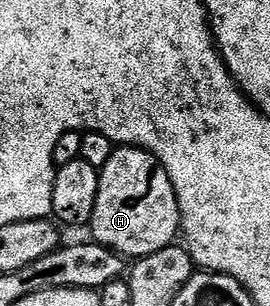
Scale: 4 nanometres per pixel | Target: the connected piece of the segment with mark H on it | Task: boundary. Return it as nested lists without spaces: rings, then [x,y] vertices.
[[[120,145],[111,154],[109,164],[103,166],[99,176],[99,195],[96,196],[95,211],[92,212],[89,223],[90,230],[90,237],[100,246],[108,246],[110,250],[114,250],[127,260],[138,260],[153,252],[161,252],[161,248],[176,241],[181,230],[179,201],[169,180],[169,172],[165,172],[165,168],[148,150],[141,150],[137,146]]]

